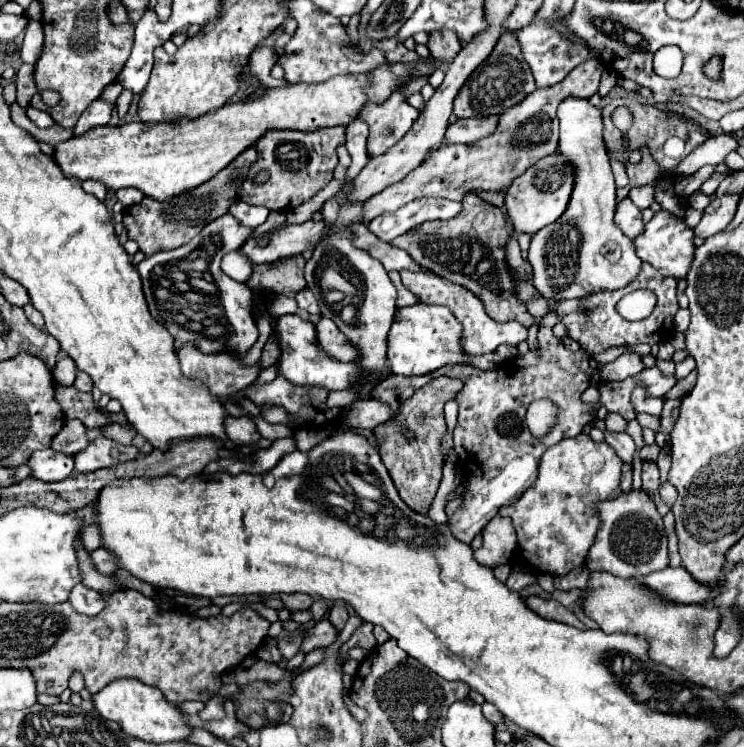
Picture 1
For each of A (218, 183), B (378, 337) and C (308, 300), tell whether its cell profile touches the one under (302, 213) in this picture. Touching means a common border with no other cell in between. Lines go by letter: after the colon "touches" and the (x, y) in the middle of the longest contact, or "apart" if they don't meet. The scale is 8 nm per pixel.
A: apart
B: touches (331, 194)
C: apart

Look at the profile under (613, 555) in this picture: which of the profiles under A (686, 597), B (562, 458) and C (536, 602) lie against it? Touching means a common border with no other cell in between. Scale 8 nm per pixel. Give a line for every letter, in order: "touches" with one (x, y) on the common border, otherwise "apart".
A: touches (651, 572)
B: touches (600, 522)
C: apart

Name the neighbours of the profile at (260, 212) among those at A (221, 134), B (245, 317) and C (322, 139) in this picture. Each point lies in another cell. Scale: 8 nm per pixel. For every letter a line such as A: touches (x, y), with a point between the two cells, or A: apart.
A: apart
B: touches (238, 221)
C: touches (253, 204)

